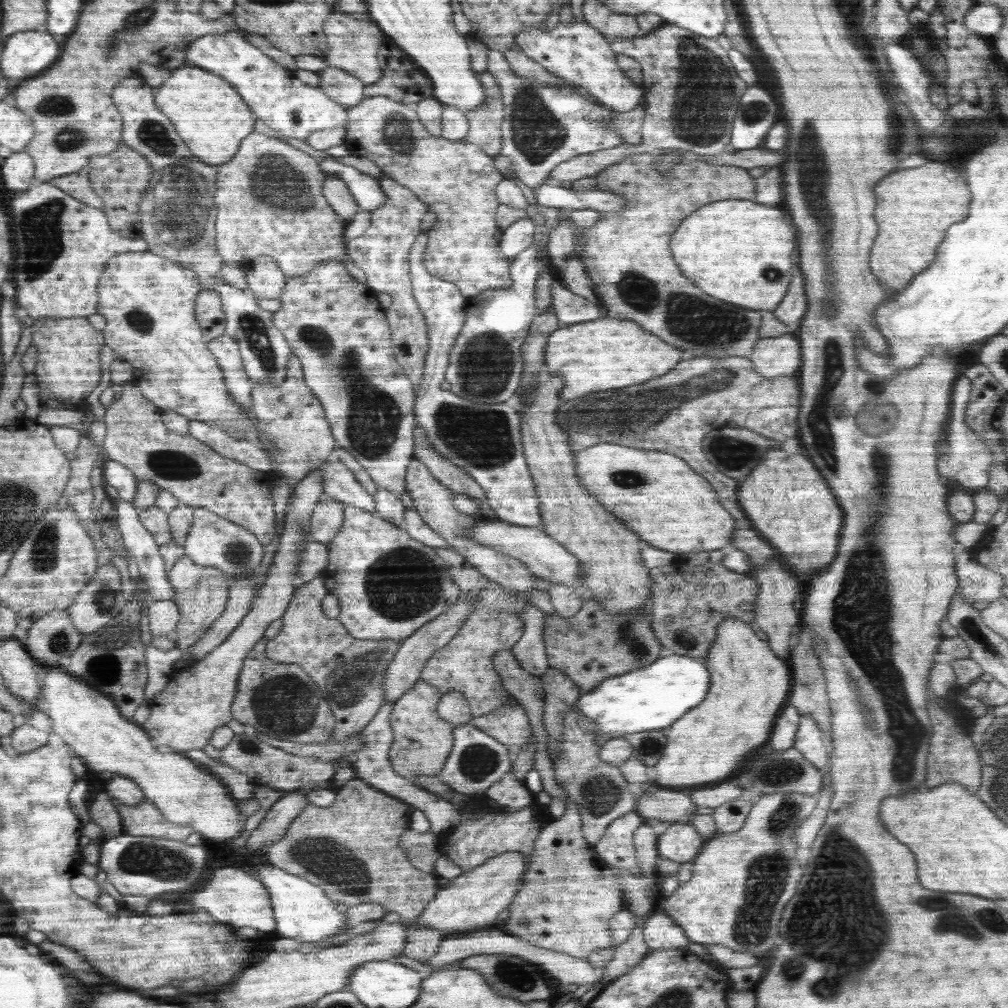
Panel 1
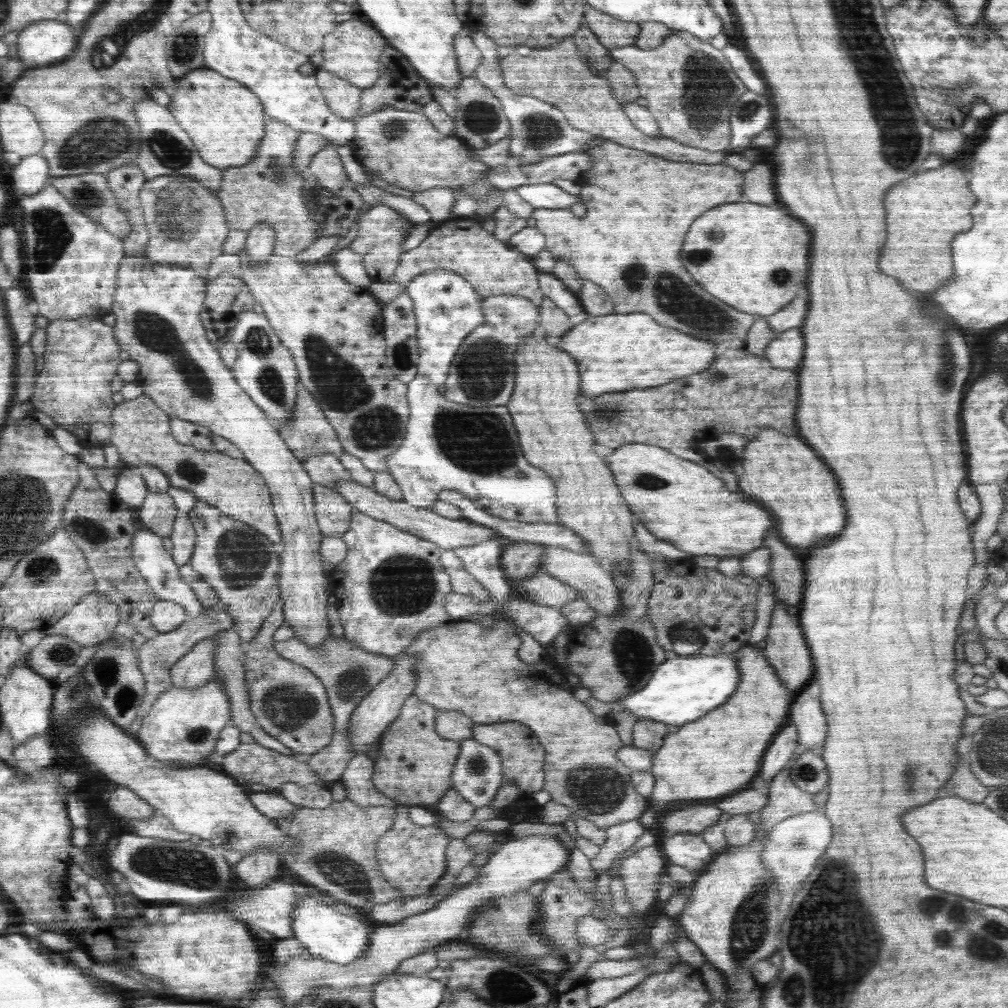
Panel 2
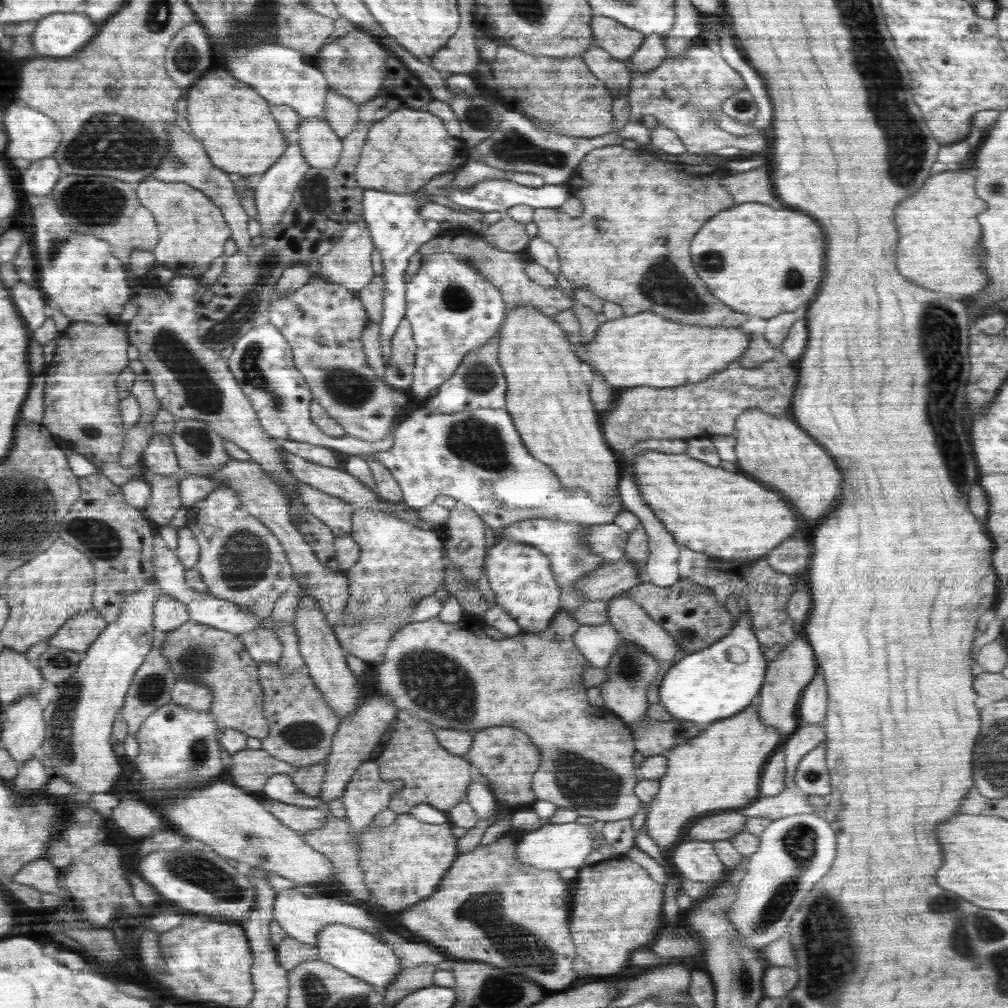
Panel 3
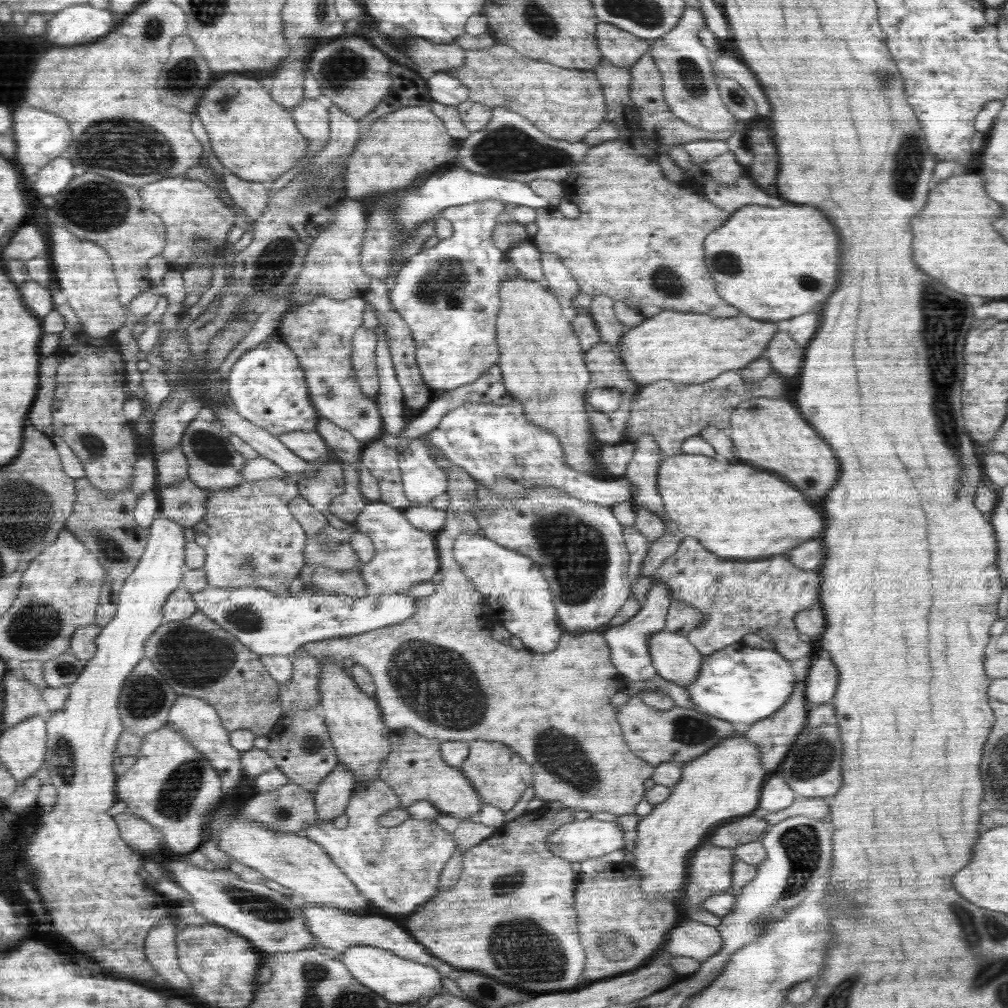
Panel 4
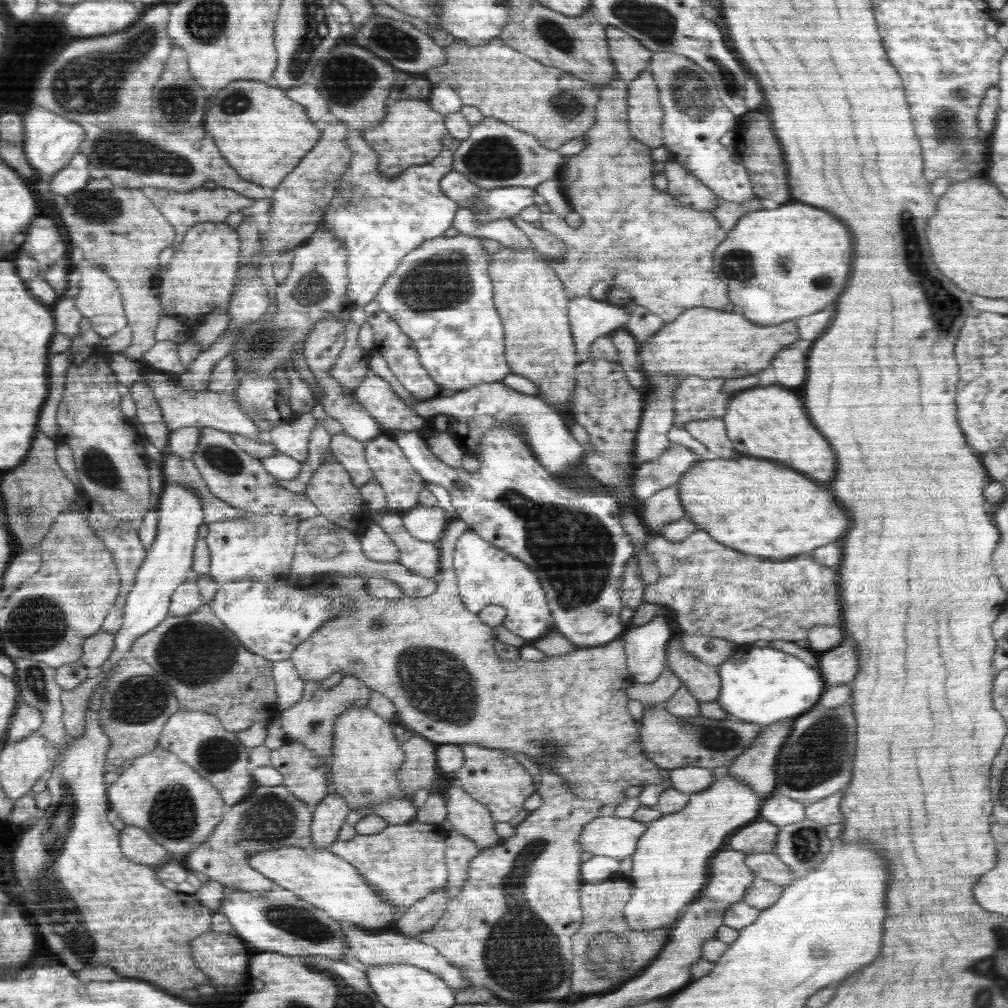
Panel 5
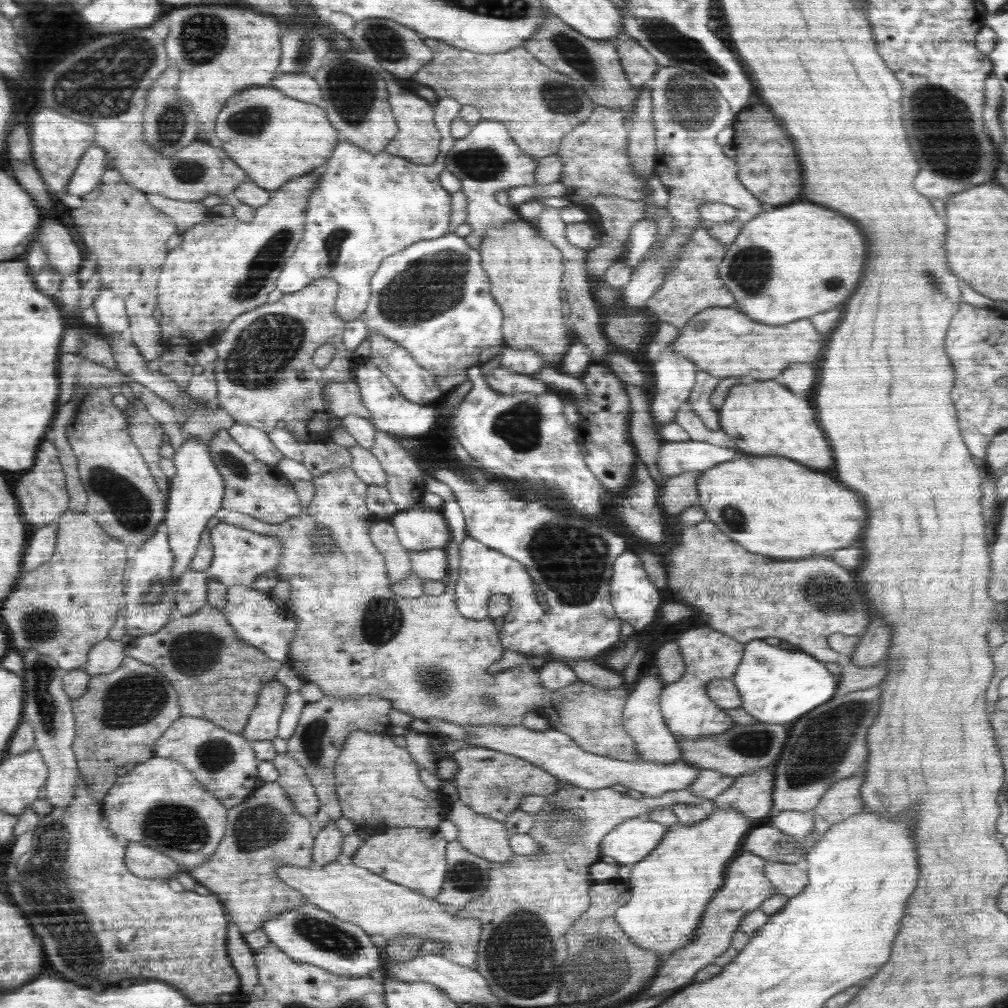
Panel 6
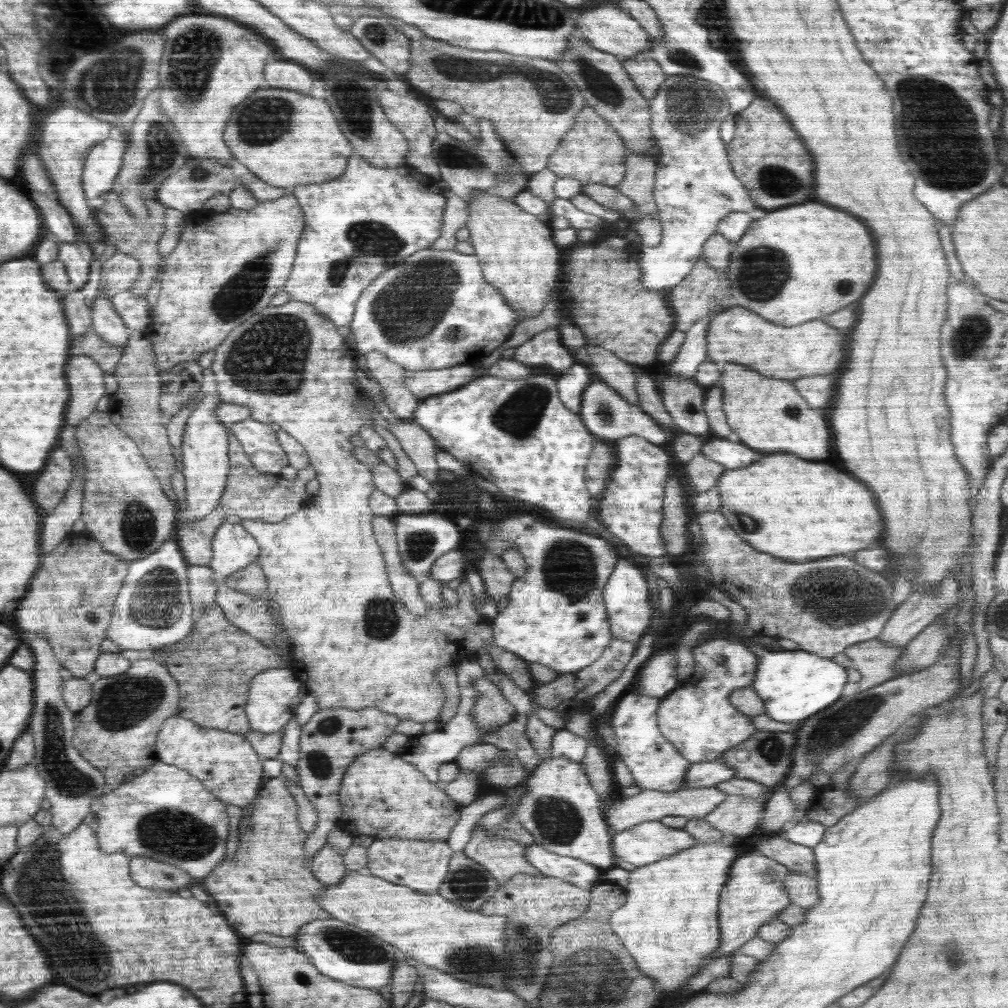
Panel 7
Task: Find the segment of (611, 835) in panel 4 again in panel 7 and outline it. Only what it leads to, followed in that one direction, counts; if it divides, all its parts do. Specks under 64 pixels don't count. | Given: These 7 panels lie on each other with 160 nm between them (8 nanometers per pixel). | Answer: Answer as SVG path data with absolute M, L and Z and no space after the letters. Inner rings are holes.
M653 820L613 834L612 849L616 859L641 867L689 849L696 841L684 829L672 828Z

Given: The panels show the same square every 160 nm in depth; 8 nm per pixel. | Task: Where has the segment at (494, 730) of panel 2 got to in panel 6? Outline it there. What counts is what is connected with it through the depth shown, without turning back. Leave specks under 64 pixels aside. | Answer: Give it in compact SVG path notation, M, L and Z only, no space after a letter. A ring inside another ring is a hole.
M466 745L456 750L452 757L458 765L457 774L452 779L457 787L458 800L466 803L466 806L473 808L478 814L497 819L501 823L507 820L509 814L519 809L520 800L524 796L551 795L561 783L535 764L491 748Z

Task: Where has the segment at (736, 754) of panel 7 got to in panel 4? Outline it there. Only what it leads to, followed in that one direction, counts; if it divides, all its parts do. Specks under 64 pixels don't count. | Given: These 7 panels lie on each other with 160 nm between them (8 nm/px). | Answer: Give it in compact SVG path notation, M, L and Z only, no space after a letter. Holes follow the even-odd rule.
M635 694L623 706L619 706L618 724L629 749L652 766L661 762L676 761L685 763L703 755L721 740L732 736L741 727L720 718L713 718L685 707L658 711L646 706Z

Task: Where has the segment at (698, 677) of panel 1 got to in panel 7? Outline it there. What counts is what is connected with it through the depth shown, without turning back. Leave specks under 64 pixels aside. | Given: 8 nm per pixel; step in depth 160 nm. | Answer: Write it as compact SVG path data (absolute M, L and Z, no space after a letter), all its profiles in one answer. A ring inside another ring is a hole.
M748 640L745 646L758 657L758 674L751 687L764 701L765 715L772 720L800 723L842 698L842 687L848 682L847 668L832 659L804 650L772 650L758 640Z

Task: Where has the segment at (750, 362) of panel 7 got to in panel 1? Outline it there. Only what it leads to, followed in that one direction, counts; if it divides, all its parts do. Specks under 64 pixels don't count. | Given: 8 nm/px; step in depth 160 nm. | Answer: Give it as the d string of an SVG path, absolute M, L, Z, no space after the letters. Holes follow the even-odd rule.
M602 316L596 320L574 323L568 326L560 326L552 334L549 334L549 342L544 353L544 368L553 376L564 378L564 390L560 394L560 400L580 398L588 392L596 390L608 390L608 388L624 388L632 384L646 382L650 378L658 378L672 370L680 362L681 350L664 344L660 338L650 334L646 329L638 326L637 322Z

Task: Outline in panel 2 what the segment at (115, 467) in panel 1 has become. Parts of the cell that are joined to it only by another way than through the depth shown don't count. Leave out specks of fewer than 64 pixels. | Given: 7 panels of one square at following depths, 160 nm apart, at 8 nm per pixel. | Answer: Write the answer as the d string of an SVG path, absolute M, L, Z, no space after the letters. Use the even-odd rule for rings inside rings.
M127 466L119 472L115 490L119 502L128 508L137 508L148 496L149 487L138 467Z

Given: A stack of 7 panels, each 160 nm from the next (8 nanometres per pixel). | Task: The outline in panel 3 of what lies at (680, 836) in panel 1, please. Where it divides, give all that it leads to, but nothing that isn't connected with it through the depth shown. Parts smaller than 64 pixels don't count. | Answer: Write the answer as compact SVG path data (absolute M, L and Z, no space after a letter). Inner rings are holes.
M687 839L671 851L672 862L684 879L715 884L726 878L725 866L710 841Z

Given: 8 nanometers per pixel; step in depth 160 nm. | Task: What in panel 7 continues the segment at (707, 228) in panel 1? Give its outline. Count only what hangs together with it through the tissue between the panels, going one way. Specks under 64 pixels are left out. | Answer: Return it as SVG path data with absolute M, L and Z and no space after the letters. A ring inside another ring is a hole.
M820 202L770 210L762 220L754 220L734 245L725 272L731 307L744 306L782 326L822 318L856 302L876 276L876 252L868 228Z

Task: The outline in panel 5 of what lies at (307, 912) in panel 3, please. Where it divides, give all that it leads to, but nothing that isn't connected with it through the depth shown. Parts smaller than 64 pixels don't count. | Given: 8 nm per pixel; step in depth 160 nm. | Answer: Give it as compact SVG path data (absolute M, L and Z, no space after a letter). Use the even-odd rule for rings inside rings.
M341 922L341 926L344 929L346 945L349 945L349 952L365 965L411 964L412 966L430 971L441 979L445 979L454 988L454 992L471 986L461 975L460 969L448 962L447 958L442 956L433 946L418 942L412 937L404 936L395 927L388 929L364 929L344 922Z

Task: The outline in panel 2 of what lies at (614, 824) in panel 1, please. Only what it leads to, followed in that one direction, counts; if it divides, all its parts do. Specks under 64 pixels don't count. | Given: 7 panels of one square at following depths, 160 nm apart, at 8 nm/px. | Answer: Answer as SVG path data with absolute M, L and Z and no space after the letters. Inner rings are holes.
M639 819L629 820L610 826L605 830L606 842L600 847L600 854L591 860L594 870L602 874L611 866L617 856L625 855L629 848L644 834Z

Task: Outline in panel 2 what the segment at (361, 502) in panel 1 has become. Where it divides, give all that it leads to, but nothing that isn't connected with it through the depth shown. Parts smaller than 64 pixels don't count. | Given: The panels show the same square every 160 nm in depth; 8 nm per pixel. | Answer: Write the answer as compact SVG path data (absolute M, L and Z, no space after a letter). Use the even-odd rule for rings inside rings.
M339 455L310 456L301 462L304 462L305 470L310 473L315 485L332 489L338 480L351 480L350 471L339 461Z

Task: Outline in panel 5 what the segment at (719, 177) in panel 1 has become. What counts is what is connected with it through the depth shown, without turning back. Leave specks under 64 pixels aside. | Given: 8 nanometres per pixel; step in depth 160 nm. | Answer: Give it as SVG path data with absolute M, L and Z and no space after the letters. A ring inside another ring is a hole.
M618 78L599 88L600 100L595 108L594 124L583 134L587 145L576 154L574 160L566 160L557 180L562 188L568 188L569 205L582 216L582 225L578 229L571 228L564 218L554 212L542 212L540 222L542 229L562 240L566 246L566 254L554 262L554 272L564 284L564 291L569 300L589 294L596 282L604 282L608 286L624 287L630 299L637 306L648 308L665 323L672 322L685 310L705 307L721 311L737 310L728 299L726 281L718 278L713 271L714 251L726 238L726 230L722 230L718 220L710 211L694 210L684 206L666 192L660 192L654 186L652 174L651 148L635 139L629 131L628 83Z

